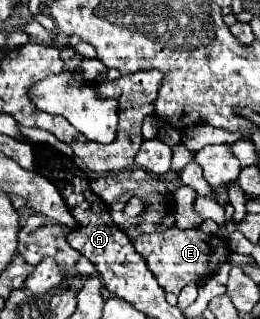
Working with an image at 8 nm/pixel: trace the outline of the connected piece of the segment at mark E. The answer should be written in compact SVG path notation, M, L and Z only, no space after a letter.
M174 226L162 234L136 236L132 242L138 254L142 254L142 258L146 260L150 272L156 276L158 284L172 294L180 294L180 290L188 282L200 282L208 278L208 274L212 274L218 266L222 266L230 256L230 246L226 244L224 238L208 236L200 228L180 230Z

